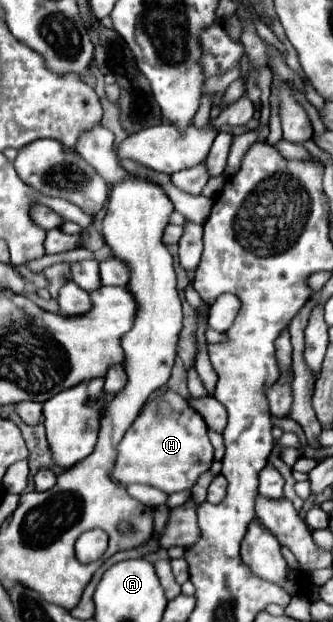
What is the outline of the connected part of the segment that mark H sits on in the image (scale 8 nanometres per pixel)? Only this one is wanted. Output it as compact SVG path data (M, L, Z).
M165 391L147 401L139 417L127 429L117 447L113 477L123 485L145 483L165 493L175 493L191 489L199 475L211 467L211 461L213 445L209 441L203 417L199 417L199 413L195 413L179 393Z

